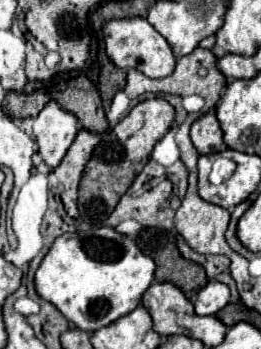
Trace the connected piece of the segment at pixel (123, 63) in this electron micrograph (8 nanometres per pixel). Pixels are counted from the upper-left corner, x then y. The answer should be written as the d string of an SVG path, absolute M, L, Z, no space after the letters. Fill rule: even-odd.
M139 16L125 20L107 20L103 24L103 42L107 58L121 70L137 68L149 78L165 78L175 68L175 56L167 44L167 40L145 20Z

